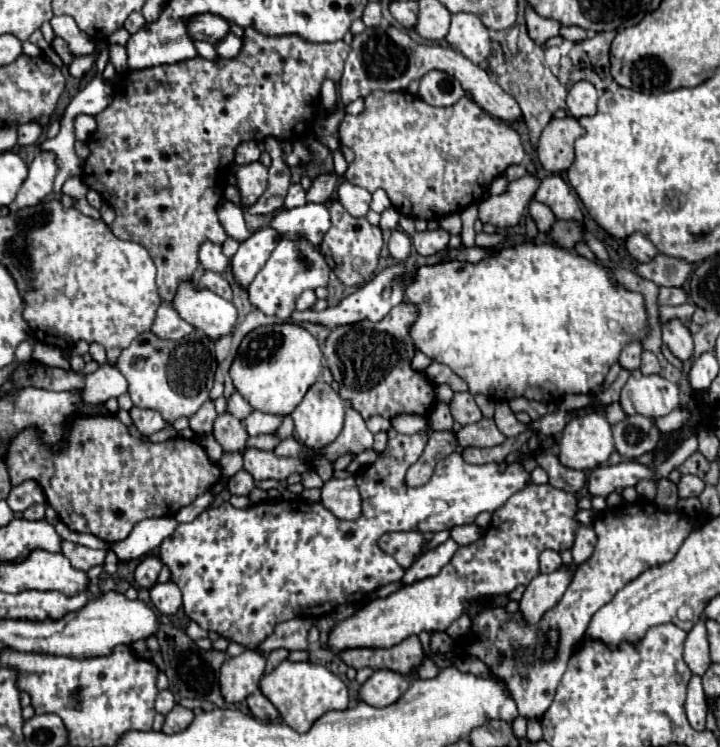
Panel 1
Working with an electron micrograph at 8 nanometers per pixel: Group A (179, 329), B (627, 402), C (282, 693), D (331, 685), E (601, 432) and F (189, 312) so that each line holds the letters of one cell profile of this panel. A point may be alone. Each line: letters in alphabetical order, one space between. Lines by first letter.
A
B
C D
E
F

